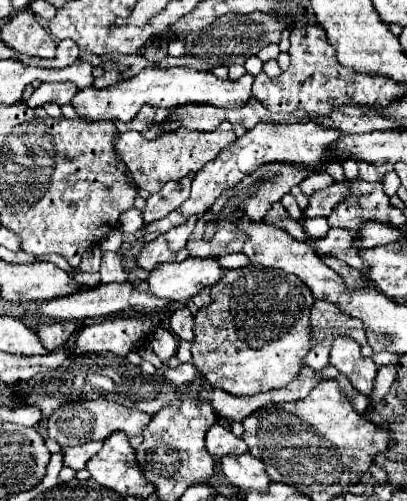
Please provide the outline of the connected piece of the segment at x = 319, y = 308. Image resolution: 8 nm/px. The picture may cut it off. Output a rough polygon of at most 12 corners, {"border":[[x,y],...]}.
{"border":[[335,305],[311,307],[313,347],[303,365],[325,367],[335,337],[367,343],[361,321],[343,317]]}

